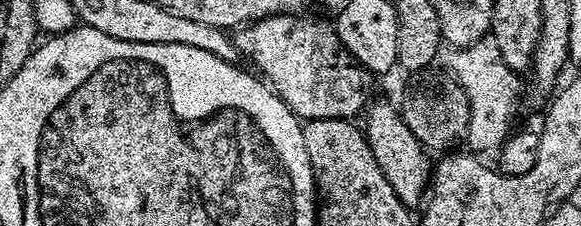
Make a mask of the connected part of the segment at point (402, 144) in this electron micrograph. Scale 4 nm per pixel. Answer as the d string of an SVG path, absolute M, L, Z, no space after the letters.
M371 100L365 110L365 117L366 141L370 145L372 155L376 155L376 163L380 163L380 171L384 171L384 179L392 183L392 191L396 191L398 198L407 207L421 206L432 180L431 154L423 148L421 142L416 139L416 135L408 129L399 110L393 104L390 106L386 101Z

